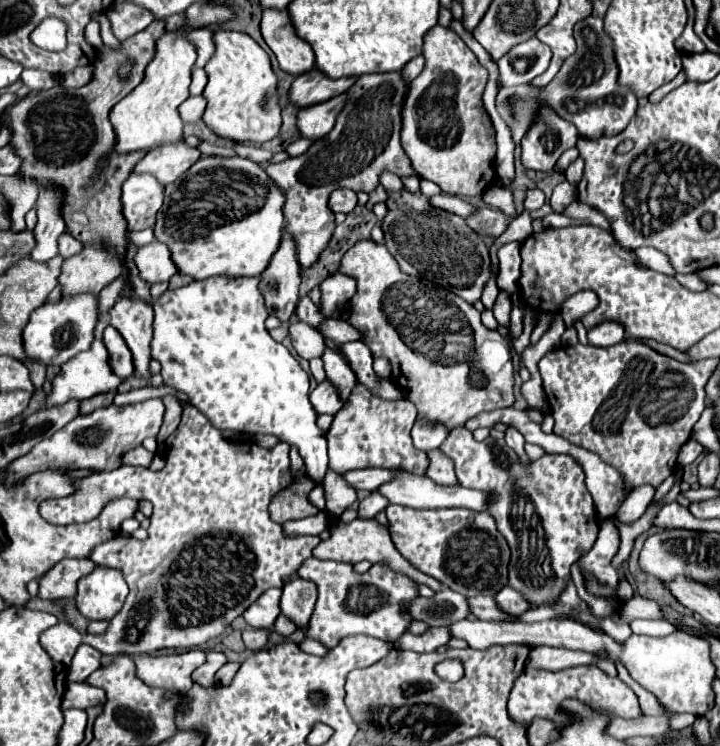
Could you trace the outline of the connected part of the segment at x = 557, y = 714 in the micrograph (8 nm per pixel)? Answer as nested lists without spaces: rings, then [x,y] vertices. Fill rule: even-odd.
[[[579,665],[571,669],[561,669],[561,671],[547,671],[547,669],[533,669],[525,667],[521,677],[515,681],[515,687],[509,697],[509,715],[511,719],[519,723],[531,723],[535,717],[543,717],[549,721],[565,723],[567,715],[559,709],[559,703],[565,699],[579,699],[589,703],[593,709],[607,711],[615,717],[623,719],[635,719],[641,715],[641,707],[637,701],[637,695],[619,679],[619,677],[609,677],[597,667],[589,665]]]

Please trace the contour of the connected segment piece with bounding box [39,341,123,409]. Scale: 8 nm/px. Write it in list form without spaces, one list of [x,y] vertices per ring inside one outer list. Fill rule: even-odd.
[[[93,341],[93,345],[91,345],[89,351],[77,353],[75,357],[71,357],[71,361],[67,361],[67,363],[61,365],[59,375],[53,379],[53,391],[45,397],[45,401],[43,401],[43,405],[39,409],[57,407],[57,405],[63,405],[63,403],[71,401],[71,399],[83,401],[83,399],[89,399],[89,397],[95,397],[95,395],[101,395],[101,393],[117,391],[117,387],[121,383],[123,383],[123,379],[115,377],[115,373],[111,373],[109,353],[107,353],[103,341]]]

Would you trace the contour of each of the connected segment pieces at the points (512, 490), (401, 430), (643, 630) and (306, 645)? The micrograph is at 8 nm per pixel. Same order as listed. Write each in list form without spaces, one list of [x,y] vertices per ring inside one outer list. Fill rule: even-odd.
[[[463,427],[453,429],[439,449],[453,459],[455,475],[461,487],[493,493],[489,511],[493,513],[501,535],[507,539],[511,547],[509,587],[523,593],[523,597],[531,603],[531,607],[543,605],[559,597],[561,591],[565,589],[567,579],[571,577],[571,565],[591,549],[599,533],[593,497],[585,487],[585,473],[577,465],[577,461],[573,461],[569,455],[543,455],[541,459],[533,461],[527,469],[523,469],[519,465],[517,455],[505,445],[505,441],[495,441],[493,437],[487,437],[485,441],[477,443],[471,431]]]
[[[357,383],[351,391],[351,397],[343,405],[327,431],[329,443],[329,469],[337,473],[347,473],[353,469],[367,469],[367,467],[401,467],[415,475],[425,475],[427,469],[427,455],[415,449],[411,441],[411,427],[415,423],[417,409],[407,399],[387,401],[383,397],[373,395],[365,385]]]
[[[636,619],[631,622],[630,627],[634,634],[651,635],[651,637],[667,637],[677,631],[671,623],[663,620]]]
[[[307,637],[307,639],[305,639],[305,641],[303,641],[299,647],[301,647],[305,653],[311,653],[311,655],[321,655],[321,657],[323,657],[323,655],[327,655],[327,651],[329,651],[327,647],[319,645],[319,641],[309,639],[309,637]]]

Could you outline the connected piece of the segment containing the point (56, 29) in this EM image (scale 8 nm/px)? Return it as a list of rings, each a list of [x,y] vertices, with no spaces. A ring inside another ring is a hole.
[[[58,19],[44,20],[41,25],[31,33],[31,41],[49,51],[61,51],[67,47],[66,25]]]

